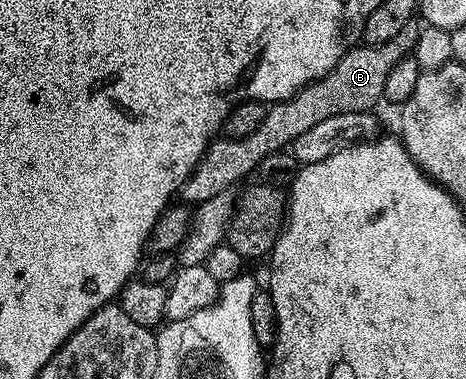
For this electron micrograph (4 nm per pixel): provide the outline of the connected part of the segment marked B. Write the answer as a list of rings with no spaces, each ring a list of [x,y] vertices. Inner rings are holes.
[[[417,21],[406,22],[392,40],[379,46],[355,45],[338,61],[336,68],[328,72],[320,80],[309,82],[304,88],[296,91],[285,102],[273,103],[267,109],[264,120],[256,132],[248,132],[243,138],[227,138],[218,136],[211,141],[204,156],[194,165],[194,171],[182,185],[180,198],[183,203],[197,204],[204,200],[212,200],[220,192],[234,188],[241,178],[255,173],[258,165],[270,153],[285,151],[300,136],[300,132],[308,132],[308,128],[320,124],[320,120],[328,120],[344,112],[370,112],[380,102],[384,92],[384,80],[392,67],[400,60],[411,57],[418,39],[420,26]]]

